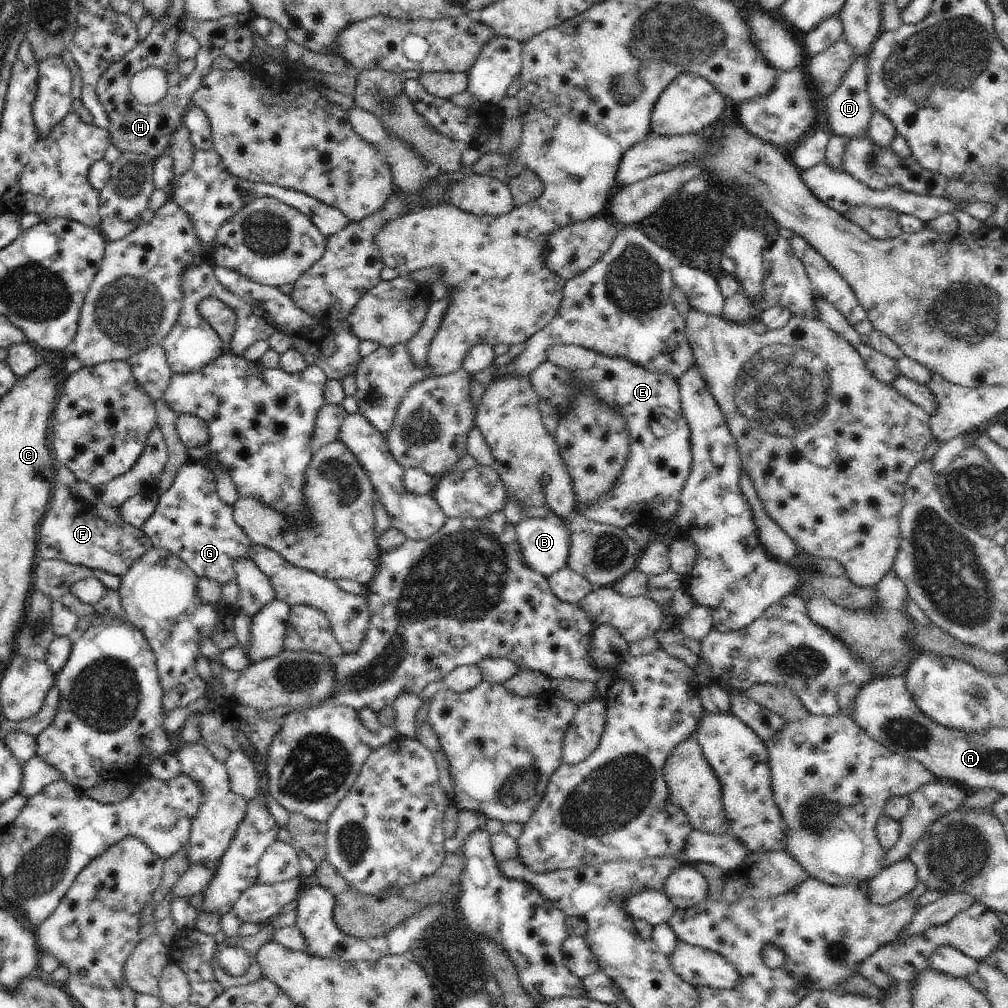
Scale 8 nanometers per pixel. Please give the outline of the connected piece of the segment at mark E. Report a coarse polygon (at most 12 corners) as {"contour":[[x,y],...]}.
{"contour":[[554,344],[546,358],[624,416],[628,464],[574,512],[671,523],[692,468],[679,380]]}

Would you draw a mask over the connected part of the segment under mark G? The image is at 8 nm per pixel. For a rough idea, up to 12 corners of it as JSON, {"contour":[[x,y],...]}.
{"contour":[[189,457],[141,529],[226,586],[253,544]]}

